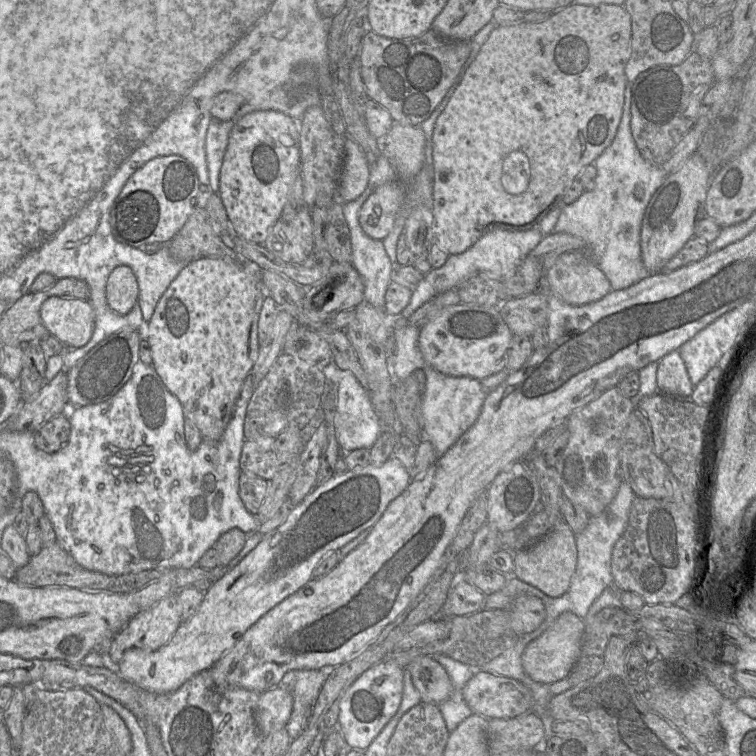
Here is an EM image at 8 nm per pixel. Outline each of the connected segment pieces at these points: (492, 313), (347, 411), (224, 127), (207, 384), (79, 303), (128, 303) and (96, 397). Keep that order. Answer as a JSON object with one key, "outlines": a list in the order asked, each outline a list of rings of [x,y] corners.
{"outlines":[[[[456,303],[439,311],[420,328],[418,343],[425,361],[438,372],[482,380],[505,369],[513,336],[499,306]]],[[[342,370],[338,388],[338,400],[334,417],[336,438],[343,452],[370,449],[382,433],[370,395],[350,371]]],[[[233,118],[227,121],[211,119],[206,133],[205,152],[209,176],[208,186],[217,195],[220,169],[228,145],[229,134],[233,126]]],[[[201,257],[190,262],[179,272],[159,299],[150,320],[146,322],[143,335],[150,345],[152,366],[161,378],[165,387],[180,401],[185,419],[191,420],[197,426],[203,441],[218,441],[222,437],[232,418],[235,404],[240,395],[244,381],[258,357],[260,348],[258,341],[258,321],[262,304],[266,296],[269,295],[263,287],[263,282],[257,281],[254,276],[246,273],[235,263],[220,258]]],[[[51,296],[41,305],[40,318],[49,333],[68,348],[80,348],[91,338],[95,312],[87,300]]],[[[127,265],[116,266],[106,283],[106,300],[112,311],[126,315],[138,302],[139,287],[132,269]]],[[[119,330],[94,346],[67,371],[67,398],[72,407],[98,404],[110,399],[131,378],[139,358],[142,331]]]]}

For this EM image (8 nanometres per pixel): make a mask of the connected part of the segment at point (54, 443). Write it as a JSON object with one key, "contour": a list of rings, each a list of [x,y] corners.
{"contour":[[[66,410],[53,417],[33,433],[37,449],[46,453],[54,453],[68,442],[71,432],[68,412]]]}

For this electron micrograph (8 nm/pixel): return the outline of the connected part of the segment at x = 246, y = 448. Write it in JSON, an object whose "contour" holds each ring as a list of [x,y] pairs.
{"contour":[[[261,437],[255,440],[245,440],[240,456],[241,473],[273,479],[279,470],[279,461],[275,452],[275,438]]]}

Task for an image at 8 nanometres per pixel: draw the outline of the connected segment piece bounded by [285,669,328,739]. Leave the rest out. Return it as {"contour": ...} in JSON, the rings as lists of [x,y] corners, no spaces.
{"contour":[[[318,669],[300,670],[293,686],[293,708],[285,728],[291,739],[306,728],[312,708],[328,675]]]}

